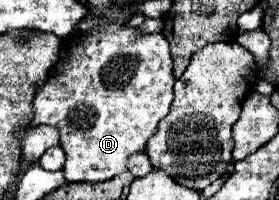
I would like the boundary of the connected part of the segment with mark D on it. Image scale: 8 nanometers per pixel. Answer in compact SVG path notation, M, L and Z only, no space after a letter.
M108 22L108 26L104 24L96 30L92 28L84 34L64 38L58 62L34 94L32 124L50 124L58 128L60 146L66 152L62 172L68 182L100 182L124 172L128 156L144 150L148 138L156 132L158 122L168 114L172 86L176 82L168 40L162 34L136 34L140 34L140 30L134 26Z

